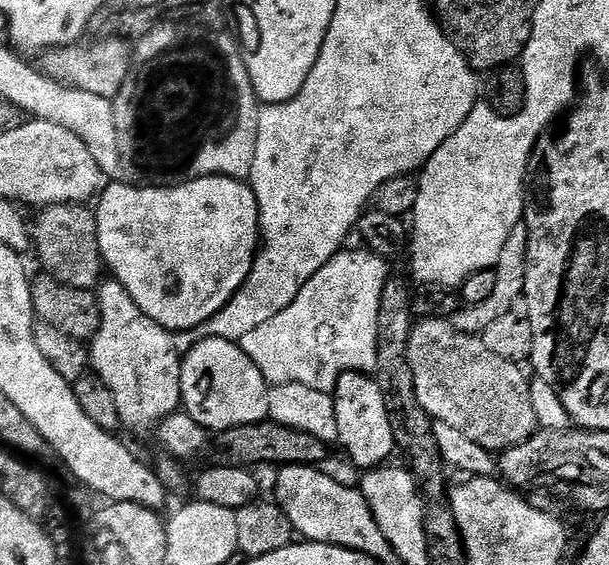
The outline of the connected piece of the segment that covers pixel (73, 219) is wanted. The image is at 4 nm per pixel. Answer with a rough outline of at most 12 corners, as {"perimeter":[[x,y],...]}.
{"perimeter":[[47,206],[31,226],[44,273],[62,286],[102,281],[97,215]]}

